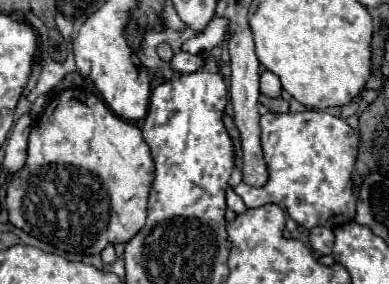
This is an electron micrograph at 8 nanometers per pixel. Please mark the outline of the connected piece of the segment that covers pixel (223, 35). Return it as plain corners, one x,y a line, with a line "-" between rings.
216,16
200,36
194,36
194,38
186,40
182,44
182,50
188,52
188,54
196,54
196,52
208,50
208,48
212,50
218,44
226,42
230,34
232,32
228,32
228,20
224,20
224,16

